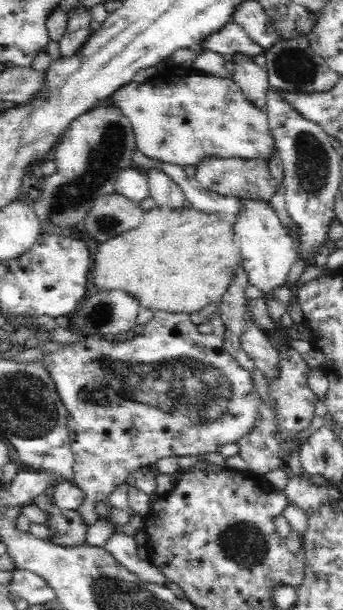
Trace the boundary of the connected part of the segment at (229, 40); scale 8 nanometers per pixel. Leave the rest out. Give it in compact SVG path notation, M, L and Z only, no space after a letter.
M235 21L225 24L219 32L213 32L203 42L203 51L213 50L221 55L241 55L253 59L255 56L265 55L266 50L243 30Z

